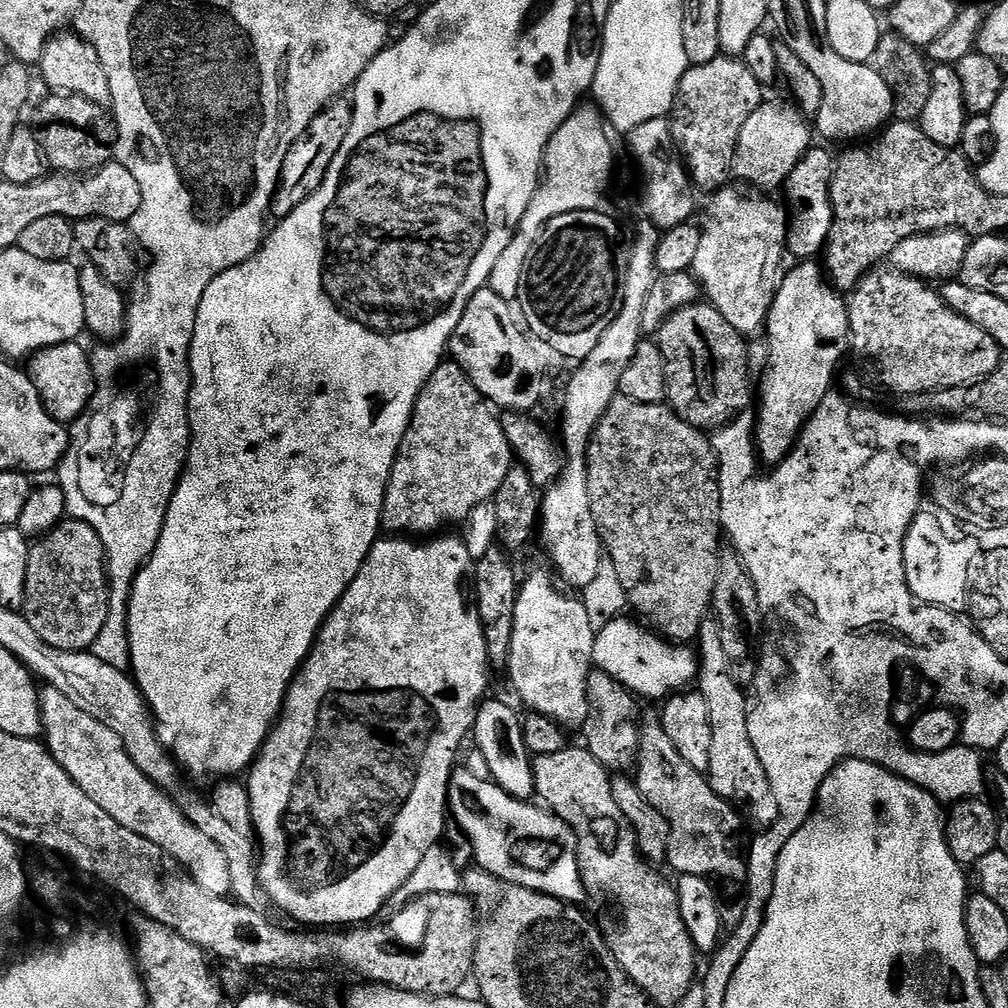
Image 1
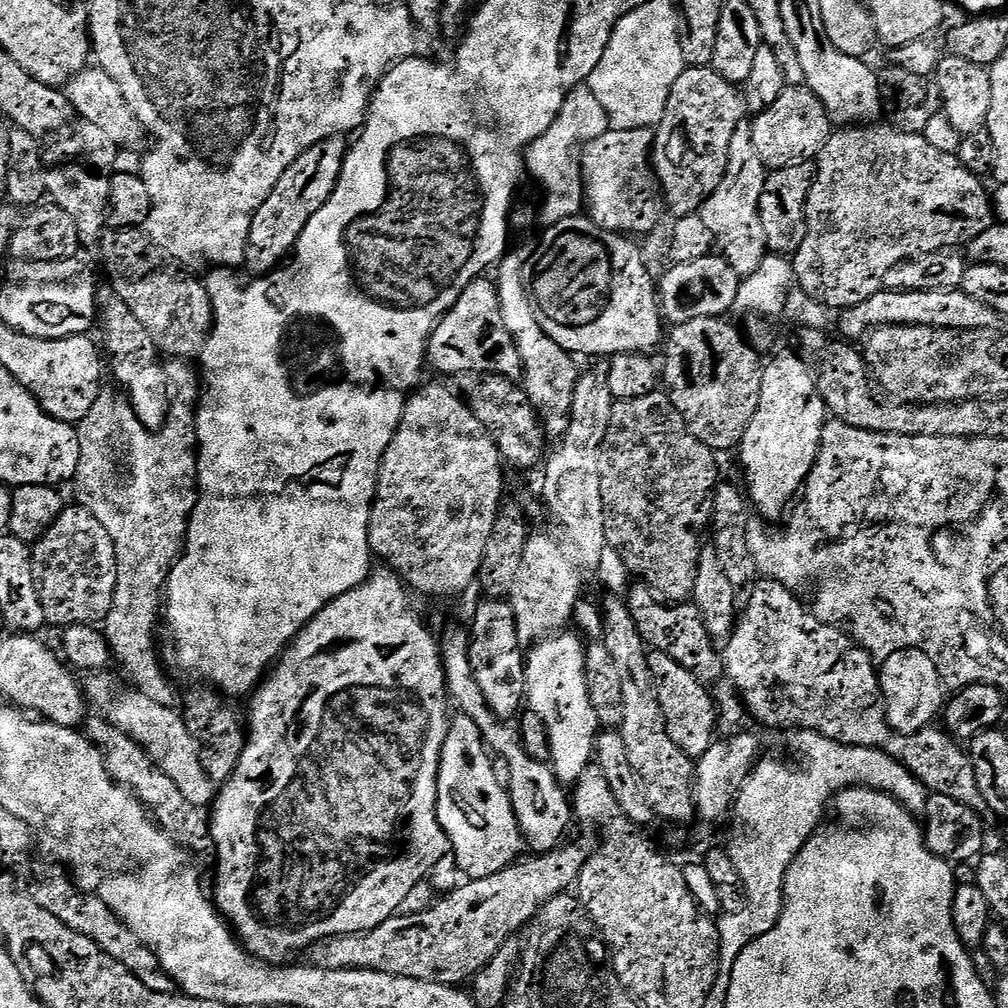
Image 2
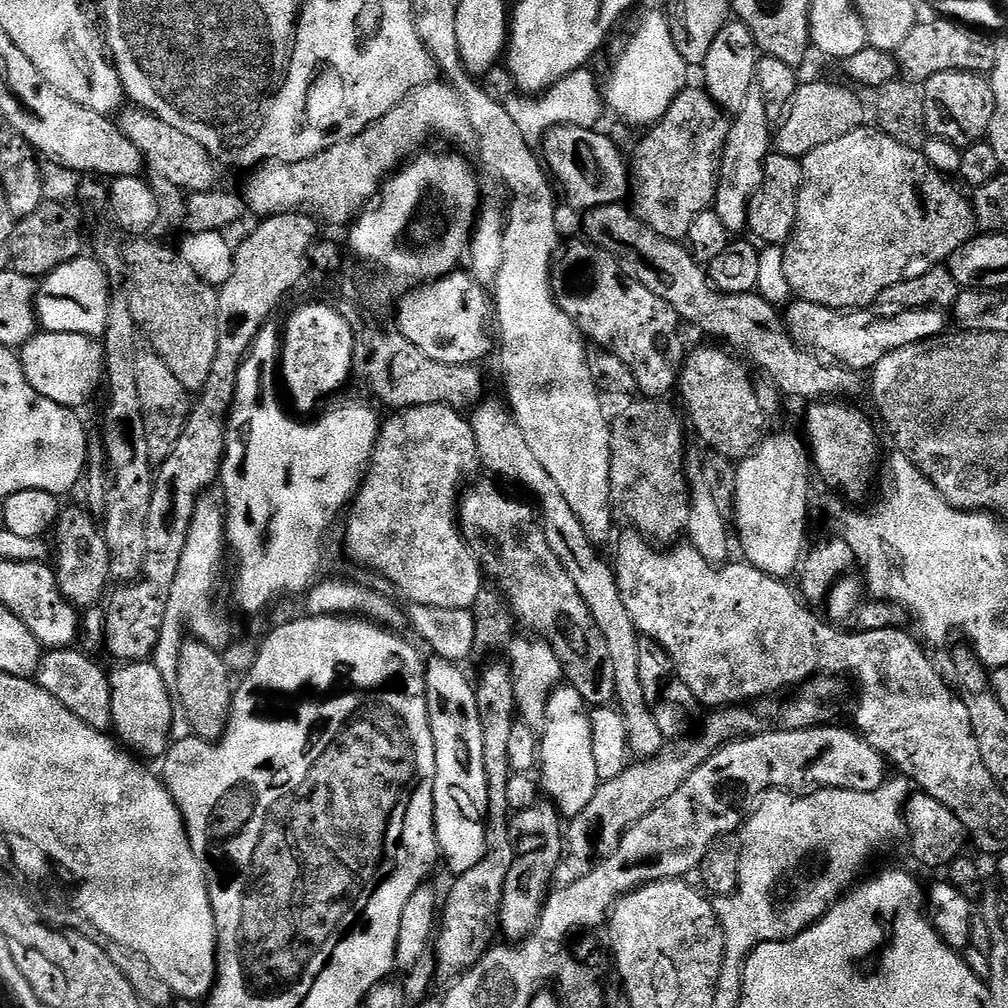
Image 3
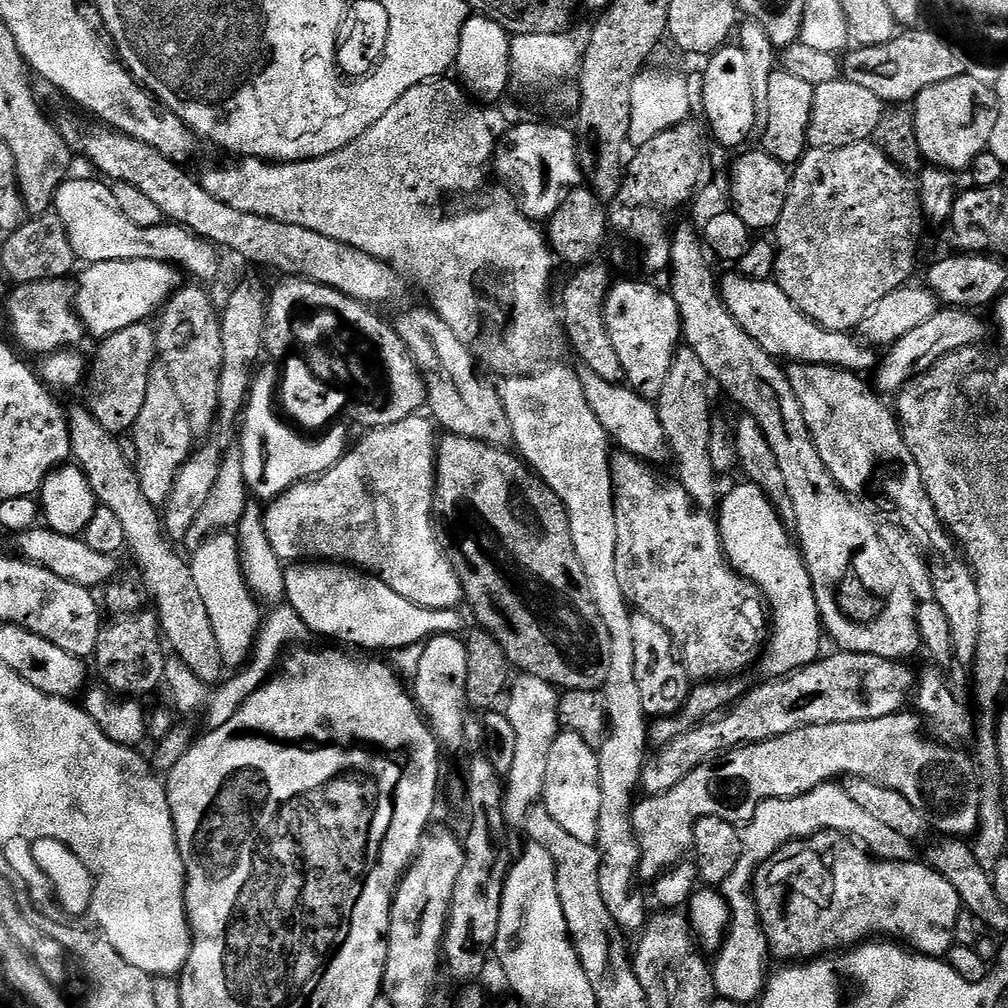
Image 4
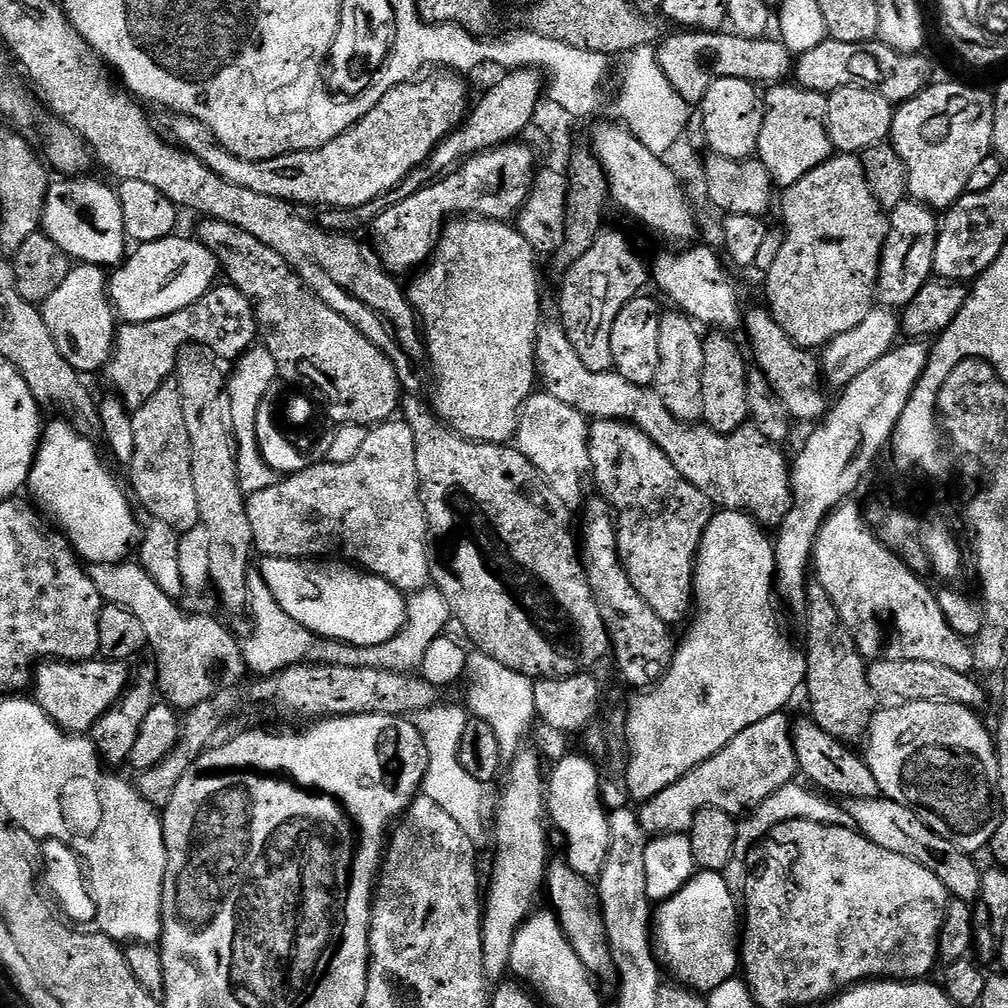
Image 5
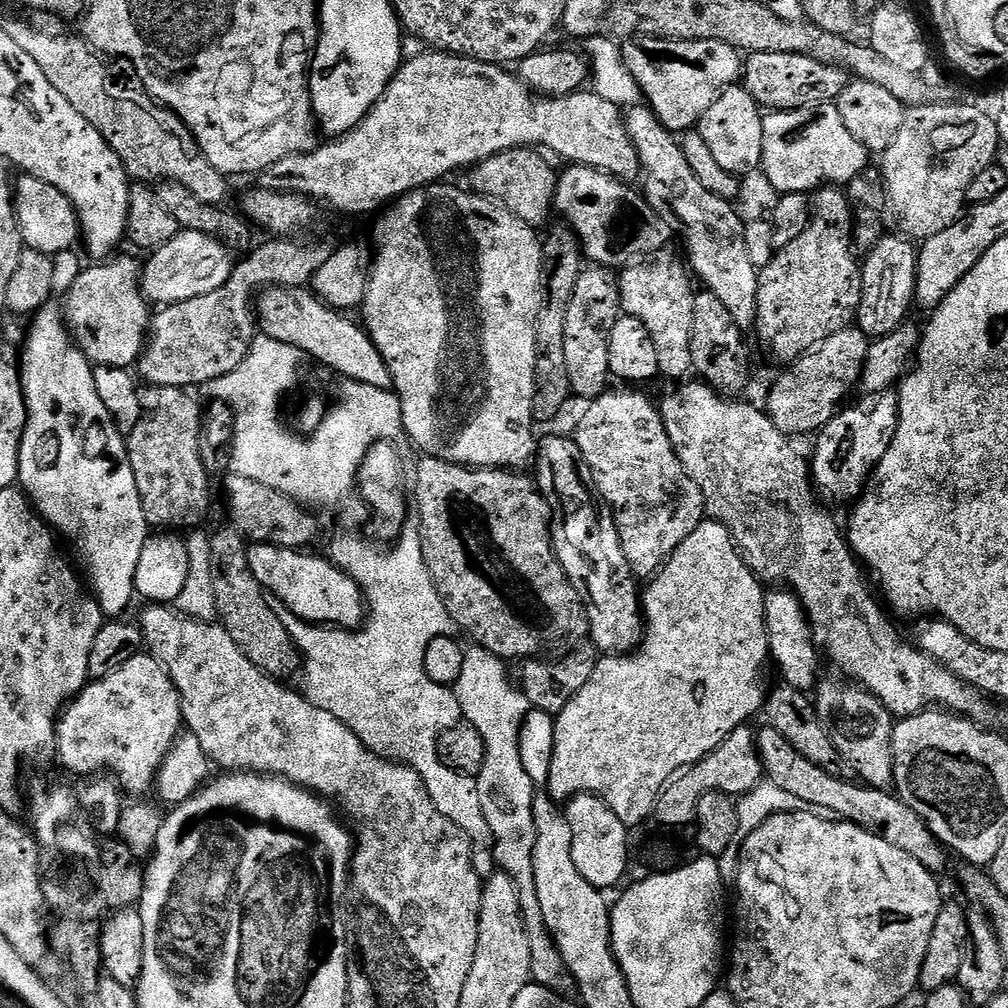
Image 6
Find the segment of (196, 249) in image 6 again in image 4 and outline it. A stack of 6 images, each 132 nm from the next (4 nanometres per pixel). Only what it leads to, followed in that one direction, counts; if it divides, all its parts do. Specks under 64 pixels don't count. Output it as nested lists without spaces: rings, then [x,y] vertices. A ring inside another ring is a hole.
[[[115,260],[87,265],[80,276],[80,289],[74,292],[76,314],[89,337],[103,338],[126,326],[155,317],[164,301],[181,287],[181,273],[173,265],[153,260]]]

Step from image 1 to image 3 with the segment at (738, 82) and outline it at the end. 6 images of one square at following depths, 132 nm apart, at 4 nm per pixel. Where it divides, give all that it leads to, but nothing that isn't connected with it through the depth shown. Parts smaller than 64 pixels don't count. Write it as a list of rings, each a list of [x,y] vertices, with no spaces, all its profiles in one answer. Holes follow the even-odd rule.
[[[685,86],[674,98],[670,110],[643,134],[636,148],[636,157],[630,160],[630,207],[642,222],[646,222],[662,238],[683,241],[694,218],[709,211],[716,198],[716,187],[720,181],[720,163],[730,127],[729,117],[718,107],[703,87]]]

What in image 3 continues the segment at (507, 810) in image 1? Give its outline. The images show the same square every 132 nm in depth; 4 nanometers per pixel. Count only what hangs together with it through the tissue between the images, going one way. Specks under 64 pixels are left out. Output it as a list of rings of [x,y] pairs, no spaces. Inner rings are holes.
[[[432,658],[428,668],[423,669],[424,685],[426,686],[426,702],[428,703],[428,713],[430,714],[430,730],[434,734],[434,754],[436,755],[436,777],[434,778],[434,806],[436,807],[436,839],[438,841],[438,852],[448,863],[448,868],[452,874],[459,874],[471,868],[485,854],[488,847],[487,830],[485,828],[488,819],[488,783],[486,782],[486,766],[482,766],[482,718],[478,718],[478,702],[476,701],[476,690],[473,681],[468,681],[468,676],[463,672],[459,663],[452,663],[448,660]]]

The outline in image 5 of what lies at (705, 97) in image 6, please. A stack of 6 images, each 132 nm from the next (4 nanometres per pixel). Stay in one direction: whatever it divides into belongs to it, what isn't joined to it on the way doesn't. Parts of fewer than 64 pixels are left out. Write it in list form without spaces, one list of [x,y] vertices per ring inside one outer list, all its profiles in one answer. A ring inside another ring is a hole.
[[[680,30],[677,31],[677,36],[665,35],[659,41],[656,54],[662,73],[666,74],[671,86],[689,106],[699,105],[704,99],[706,90],[710,90],[710,86],[718,78],[742,78],[753,82],[765,80],[765,85],[775,86],[787,81],[793,75],[793,53],[788,51],[788,47],[779,38],[751,40],[745,36],[737,36],[729,34],[727,31],[725,32],[724,30]]]

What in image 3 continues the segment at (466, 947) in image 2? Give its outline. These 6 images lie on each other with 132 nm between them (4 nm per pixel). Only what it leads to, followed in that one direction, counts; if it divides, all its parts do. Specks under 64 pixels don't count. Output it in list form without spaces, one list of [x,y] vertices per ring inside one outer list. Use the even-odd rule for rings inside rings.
[[[729,706],[709,711],[700,732],[693,731],[665,743],[658,755],[629,763],[628,769],[618,774],[618,778],[600,783],[594,798],[590,798],[590,806],[586,806],[586,810],[579,812],[567,825],[561,858],[554,871],[555,883],[560,886],[573,884],[578,882],[578,878],[592,875],[592,869],[615,850],[618,842],[622,842],[624,833],[642,822],[650,810],[666,802],[666,798],[678,791],[678,786],[682,786],[682,782],[686,782],[702,762],[709,760],[722,746],[757,735],[762,728],[760,716],[750,709],[748,706]]]

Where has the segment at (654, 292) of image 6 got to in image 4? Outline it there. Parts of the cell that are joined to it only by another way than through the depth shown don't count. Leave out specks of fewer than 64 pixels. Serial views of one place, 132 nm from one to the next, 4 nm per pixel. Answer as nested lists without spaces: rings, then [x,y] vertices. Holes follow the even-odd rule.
[[[686,346],[677,348],[670,374],[666,374],[666,386],[662,386],[662,394],[656,404],[656,413],[660,416],[662,430],[668,439],[671,459],[676,459],[675,479],[701,512],[715,513],[718,508],[715,484],[718,473],[712,468],[708,449],[714,416],[713,413],[708,413],[707,384],[710,384],[710,377],[706,366],[702,366],[698,359],[698,354]]]

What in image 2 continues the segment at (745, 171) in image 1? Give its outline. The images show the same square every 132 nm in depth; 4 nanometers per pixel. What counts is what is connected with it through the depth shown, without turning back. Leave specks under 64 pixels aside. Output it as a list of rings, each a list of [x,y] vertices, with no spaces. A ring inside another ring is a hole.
[[[786,86],[782,94],[778,94],[778,98],[774,98],[774,102],[763,110],[765,112],[758,113],[756,120],[751,121],[752,141],[754,150],[758,150],[758,158],[762,158],[765,168],[769,170],[813,163],[834,131],[826,106],[822,106],[820,99],[806,86]]]

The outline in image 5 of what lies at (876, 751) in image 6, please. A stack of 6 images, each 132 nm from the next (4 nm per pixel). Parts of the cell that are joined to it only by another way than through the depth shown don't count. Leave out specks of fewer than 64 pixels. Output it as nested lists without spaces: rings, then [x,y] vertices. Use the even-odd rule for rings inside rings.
[[[812,578],[808,582],[808,605],[803,615],[808,619],[804,624],[803,647],[808,657],[808,678],[806,693],[808,704],[812,707],[811,719],[826,734],[836,740],[853,742],[865,735],[878,705],[874,692],[868,682],[868,664],[866,658],[858,650],[846,622],[842,622],[842,614],[838,614],[838,606],[830,602],[830,594]]]

